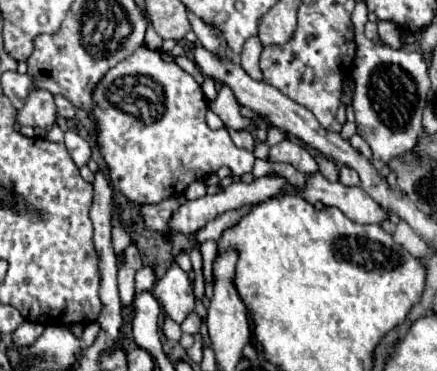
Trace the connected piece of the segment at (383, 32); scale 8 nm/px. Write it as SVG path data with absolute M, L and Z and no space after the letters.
M378 20L378 36L384 44L400 48L400 28L394 22L382 22Z

